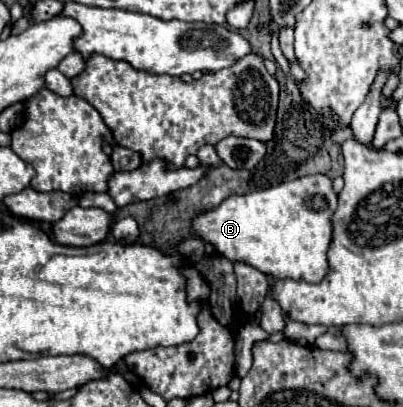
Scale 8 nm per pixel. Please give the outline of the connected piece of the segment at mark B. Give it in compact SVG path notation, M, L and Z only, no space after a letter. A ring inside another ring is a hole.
M310 174L270 190L230 196L216 210L198 216L194 228L202 240L214 244L230 262L246 262L278 280L290 278L318 284L330 272L328 248L332 242L334 208L338 208L338 194L332 188L332 178ZM314 196L322 196L328 206L314 206Z

